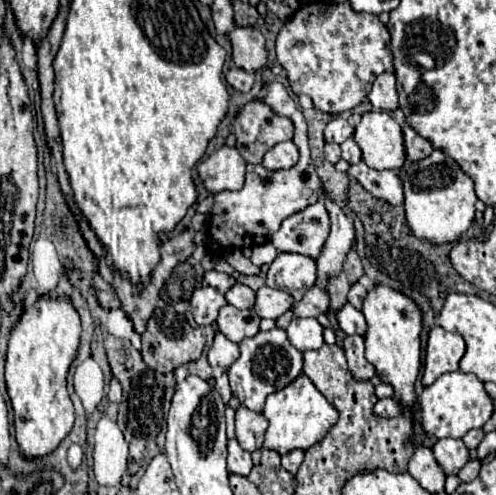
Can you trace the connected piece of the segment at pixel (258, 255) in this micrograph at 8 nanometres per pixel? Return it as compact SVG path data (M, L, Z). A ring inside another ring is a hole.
M265 242L265 244L259 244L253 248L253 256L251 256L251 262L261 268L263 264L271 264L275 258L277 258L277 250L271 246L271 242Z

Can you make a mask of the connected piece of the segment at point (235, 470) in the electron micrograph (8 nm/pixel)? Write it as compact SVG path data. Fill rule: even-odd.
M229 440L227 444L229 456L227 456L227 468L231 474L241 474L241 476L249 476L253 462L251 462L251 454L245 452L237 440Z

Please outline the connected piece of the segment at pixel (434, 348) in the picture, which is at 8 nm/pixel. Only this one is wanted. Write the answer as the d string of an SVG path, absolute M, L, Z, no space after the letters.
M433 326L429 332L429 342L425 350L425 370L423 386L433 384L441 374L455 372L459 360L465 354L465 340L459 334L447 332L441 326Z

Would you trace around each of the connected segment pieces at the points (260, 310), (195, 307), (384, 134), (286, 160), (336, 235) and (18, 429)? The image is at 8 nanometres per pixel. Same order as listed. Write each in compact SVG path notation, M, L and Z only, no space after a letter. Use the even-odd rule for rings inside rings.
M263 286L257 290L257 304L253 306L253 310L259 314L259 318L277 320L289 308L293 308L293 298L287 292L275 290L269 286Z
M201 286L193 292L191 296L191 310L195 316L195 322L199 326L209 326L217 320L217 312L227 304L225 296L211 288L211 286Z
M367 112L363 114L361 122L353 134L355 142L363 152L363 162L373 170L399 170L405 164L405 146L403 146L403 132L401 126L393 120L389 112Z
M287 140L287 142L279 142L275 144L263 158L263 166L269 170L279 170L279 168L291 168L295 166L295 162L299 160L299 150L297 146Z
M323 194L323 198L325 198L325 206L329 210L329 218L331 218L331 234L325 242L321 256L317 258L319 284L325 284L329 276L335 276L341 272L343 260L355 240L353 220L347 218L347 214L333 202L333 198L329 194Z
M37 298L11 332L5 380L15 412L15 440L25 458L51 454L73 428L73 402L65 384L67 370L79 346L79 332L79 314L63 298Z

